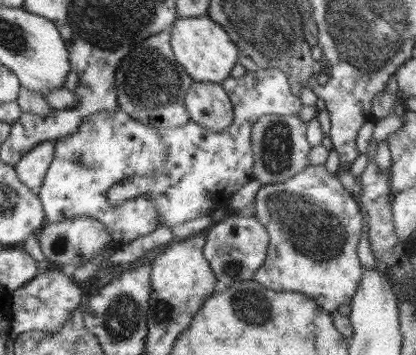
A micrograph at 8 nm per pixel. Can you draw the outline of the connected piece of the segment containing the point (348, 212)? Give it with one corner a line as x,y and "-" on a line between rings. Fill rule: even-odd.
309,165
302,172
299,172
299,174
295,174
295,177
289,178
289,180
261,185
255,196
255,201
252,204
254,204
256,208
255,217
257,217
261,224
267,229
268,235
270,236
267,258
256,270
256,275
253,280
267,288
279,290
279,292
283,292
283,290
291,290
291,292
306,294
313,302
315,302
315,304
317,304
317,306
321,306
321,308
329,314
338,311
342,304
349,305
362,279
363,268
361,263
359,263
359,257
357,256
357,244
359,244
359,238
361,238
363,217
361,217
361,210
358,203
353,199
353,195
341,185
341,181
339,181
335,175
329,173
325,166

